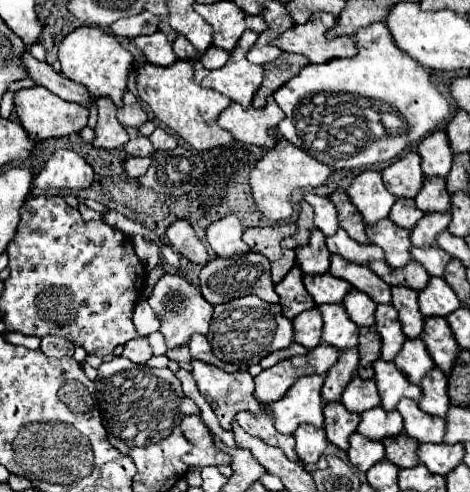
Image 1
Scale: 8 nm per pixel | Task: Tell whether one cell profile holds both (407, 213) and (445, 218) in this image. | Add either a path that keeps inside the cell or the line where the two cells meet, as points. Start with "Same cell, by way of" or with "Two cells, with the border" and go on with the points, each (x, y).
Two cells, with the border (410, 230), (414, 230), (415, 225), (418, 225), (418, 222), (422, 220), (422, 218), (426, 214)

